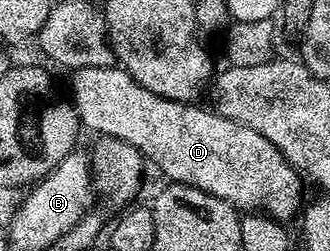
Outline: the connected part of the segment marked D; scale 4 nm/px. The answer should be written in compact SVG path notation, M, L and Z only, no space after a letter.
M81 65L73 75L73 95L71 102L77 110L77 117L82 128L87 132L94 131L105 139L117 139L128 147L134 147L138 156L150 159L163 174L166 180L183 185L192 185L227 201L241 213L260 213L272 219L289 221L302 210L301 199L302 176L291 164L263 137L263 133L255 133L247 125L239 125L239 121L231 121L217 114L212 109L197 107L196 102L180 103L151 93L151 89L143 89L139 81L135 81L125 68L120 65L102 67L100 65Z

